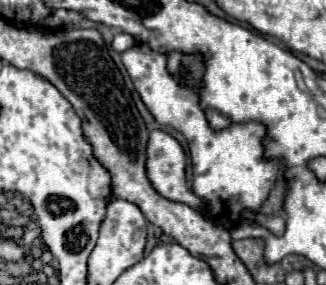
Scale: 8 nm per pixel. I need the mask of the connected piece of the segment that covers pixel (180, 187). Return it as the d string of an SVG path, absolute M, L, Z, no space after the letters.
M152 130L148 140L148 178L158 194L202 212L202 200L186 186L186 156L164 130Z

